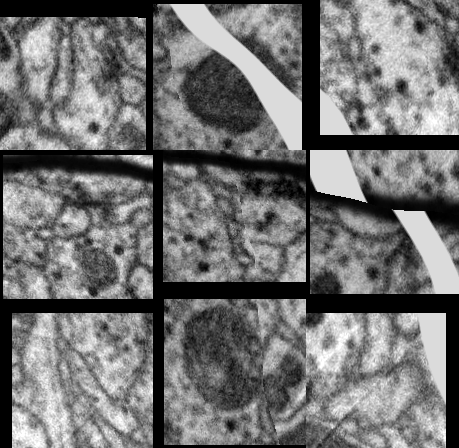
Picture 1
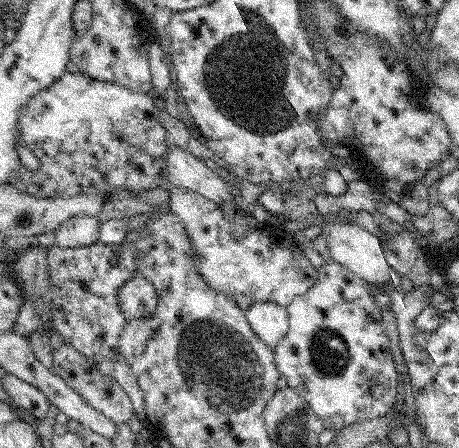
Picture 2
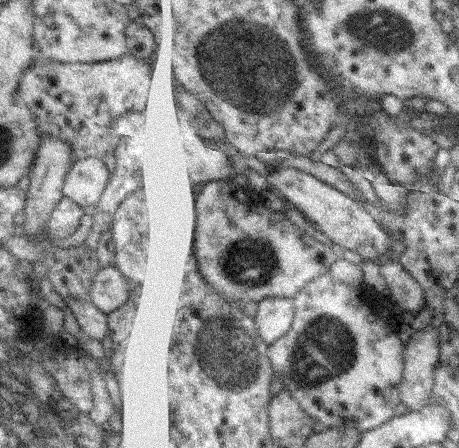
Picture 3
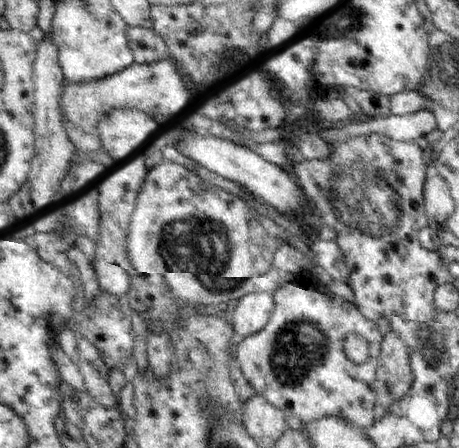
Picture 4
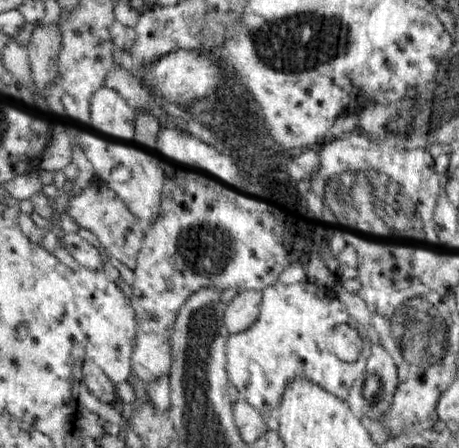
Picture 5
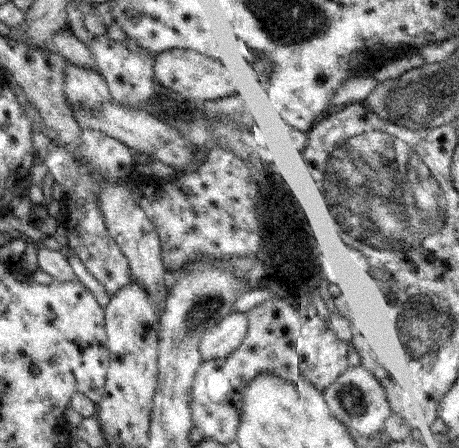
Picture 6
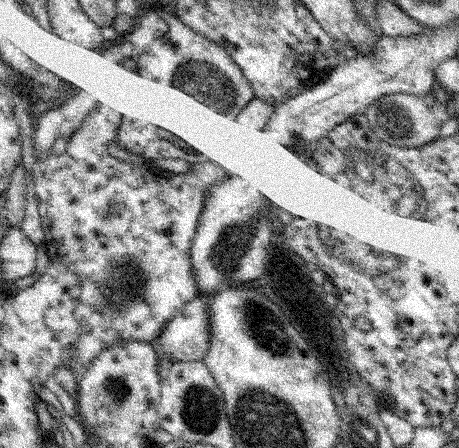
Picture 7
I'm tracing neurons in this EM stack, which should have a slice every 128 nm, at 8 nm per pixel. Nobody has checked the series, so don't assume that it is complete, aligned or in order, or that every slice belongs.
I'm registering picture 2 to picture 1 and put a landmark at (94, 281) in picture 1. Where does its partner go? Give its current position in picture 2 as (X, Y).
(101, 292)

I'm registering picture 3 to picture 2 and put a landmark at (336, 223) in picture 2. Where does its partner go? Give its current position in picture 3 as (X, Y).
(356, 212)

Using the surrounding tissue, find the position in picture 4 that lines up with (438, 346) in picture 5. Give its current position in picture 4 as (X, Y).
(443, 353)

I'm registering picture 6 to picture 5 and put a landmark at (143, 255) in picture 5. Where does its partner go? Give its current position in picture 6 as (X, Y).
(130, 282)

